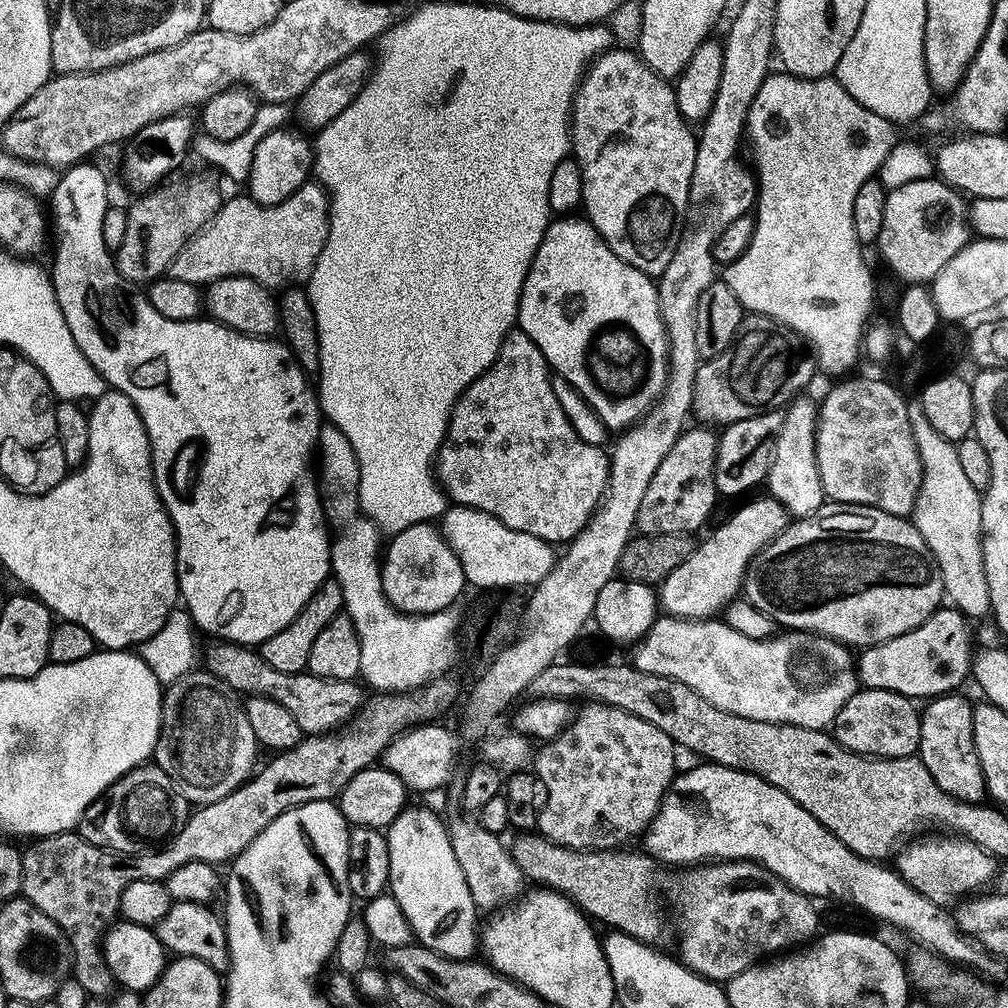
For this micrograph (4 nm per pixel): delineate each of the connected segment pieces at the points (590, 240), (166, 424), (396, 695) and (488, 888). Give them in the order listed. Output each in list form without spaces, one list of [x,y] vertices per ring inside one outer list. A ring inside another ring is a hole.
[[[576,218],[553,219],[544,231],[520,291],[518,328],[538,346],[549,369],[576,388],[581,396],[577,397],[591,408],[605,429],[627,430],[637,423],[632,417],[632,404],[651,409],[661,399],[666,383],[668,335],[660,321],[656,284],[653,277],[619,260],[587,219],[572,219]]]
[[[81,162],[63,169],[62,175],[56,181],[56,189],[52,191],[50,197],[50,203],[52,203],[50,224],[51,227],[52,224],[56,227],[56,257],[52,260],[52,268],[50,267],[50,279],[56,301],[62,310],[62,318],[70,330],[70,338],[74,338],[78,350],[89,360],[90,366],[98,372],[105,385],[109,389],[126,394],[126,398],[130,398],[130,402],[142,418],[150,442],[152,478],[156,482],[156,494],[160,498],[160,503],[167,510],[168,517],[172,519],[172,531],[176,533],[176,546],[180,551],[178,596],[188,615],[192,617],[193,625],[201,633],[202,631],[209,632],[212,638],[219,638],[224,642],[259,646],[263,640],[278,634],[278,630],[286,627],[303,610],[306,602],[318,590],[318,586],[330,576],[332,563],[330,528],[324,518],[324,508],[320,505],[318,476],[314,471],[314,449],[320,439],[322,427],[322,413],[317,393],[313,385],[312,388],[308,385],[309,377],[300,367],[287,343],[279,344],[276,338],[247,336],[211,318],[194,320],[162,318],[162,314],[154,310],[154,306],[143,291],[137,290],[130,286],[127,280],[123,280],[116,269],[113,253],[102,238],[102,218],[106,218],[106,210],[110,206],[108,180],[104,177],[102,169],[95,168],[94,165],[88,163],[92,162]],[[195,440],[201,440],[204,443],[204,457],[201,458],[200,465],[196,465],[186,456],[178,459],[180,451],[187,444],[194,443]],[[180,468],[185,478],[192,480],[185,488],[175,488],[168,481],[168,476],[174,475]]]
[[[437,678],[422,688],[407,692],[386,692],[373,695],[376,696],[373,700],[372,697],[365,699],[360,711],[348,721],[345,727],[334,732],[325,732],[323,736],[305,735],[290,751],[275,753],[271,757],[272,761],[264,769],[261,767],[239,788],[226,794],[226,798],[213,804],[197,807],[189,815],[182,830],[158,849],[149,850],[143,854],[111,852],[109,848],[99,848],[86,842],[76,830],[33,839],[29,843],[32,845],[28,849],[26,847],[23,849],[21,858],[23,899],[29,900],[34,907],[42,910],[46,918],[50,918],[63,930],[72,953],[71,975],[82,984],[87,995],[92,998],[104,998],[113,991],[111,990],[114,988],[112,971],[108,969],[104,961],[102,937],[109,925],[117,919],[122,890],[126,890],[130,882],[154,880],[162,882],[186,862],[205,861],[213,866],[219,865],[219,860],[231,862],[235,860],[238,853],[246,850],[246,846],[250,846],[250,842],[254,842],[254,838],[258,838],[258,834],[262,834],[262,830],[266,830],[266,826],[270,826],[270,822],[274,822],[274,818],[278,818],[282,813],[289,812],[291,808],[297,808],[306,802],[335,801],[346,786],[346,782],[350,782],[350,778],[354,778],[358,770],[373,767],[377,758],[383,753],[384,747],[397,734],[415,728],[418,724],[427,724],[441,719],[440,715],[448,711],[451,704],[460,696],[459,686],[448,679],[452,678]]]
[[[464,814],[459,815],[447,817],[446,827],[454,858],[458,858],[458,866],[462,866],[466,886],[470,886],[470,894],[477,909],[496,910],[515,901],[525,887],[523,884],[526,884],[526,877],[522,870],[518,870],[518,862],[514,862],[509,845],[503,844],[500,841],[503,839],[497,833],[486,830],[475,819]]]

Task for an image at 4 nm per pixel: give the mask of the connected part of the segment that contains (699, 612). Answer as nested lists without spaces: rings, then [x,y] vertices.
[[[764,496],[740,507],[712,534],[704,540],[702,538],[692,554],[659,584],[658,604],[661,611],[687,620],[711,619],[721,613],[741,593],[753,557],[785,527],[786,511],[771,496]]]

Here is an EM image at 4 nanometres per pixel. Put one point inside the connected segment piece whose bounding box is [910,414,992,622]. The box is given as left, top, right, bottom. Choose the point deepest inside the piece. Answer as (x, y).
(947, 511)

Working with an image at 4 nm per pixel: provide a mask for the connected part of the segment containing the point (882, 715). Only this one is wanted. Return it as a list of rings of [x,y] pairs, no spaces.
[[[861,687],[845,702],[842,710],[838,710],[834,721],[836,741],[859,756],[916,756],[920,746],[921,713],[912,704],[915,703],[909,697],[897,692]]]

